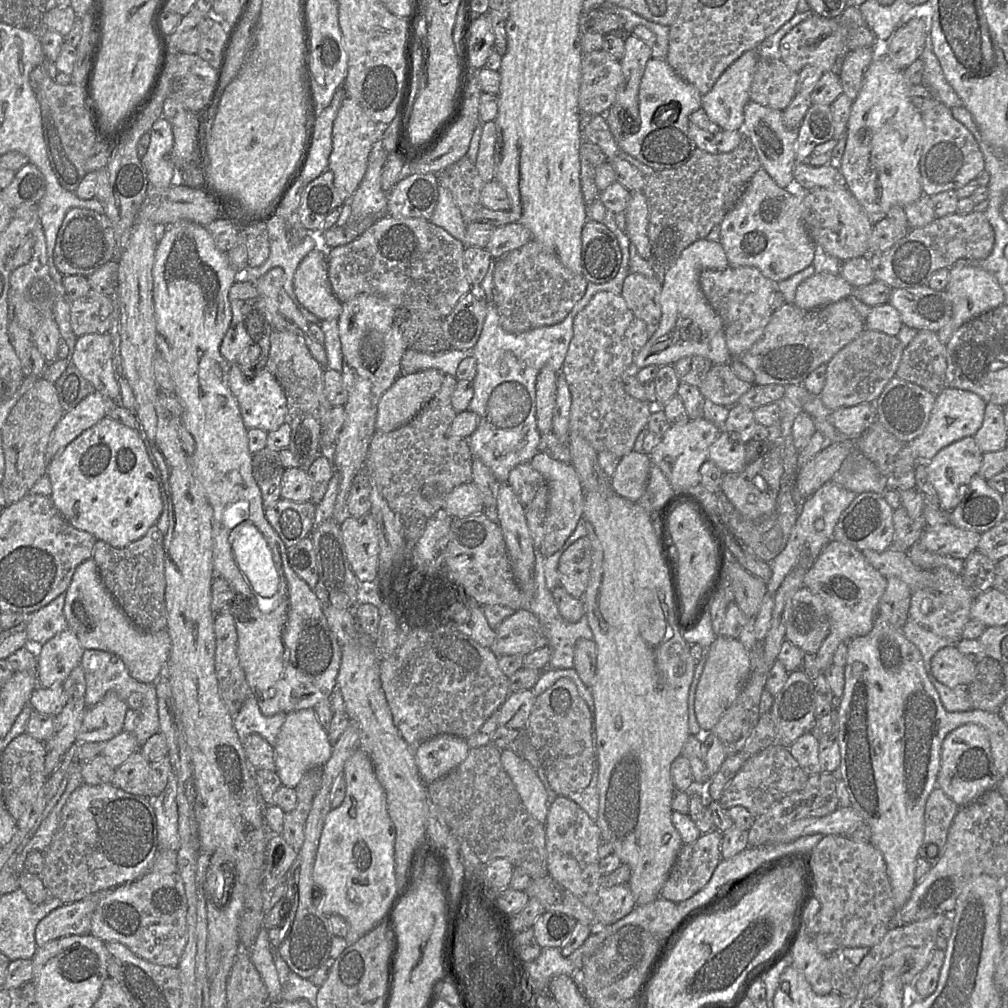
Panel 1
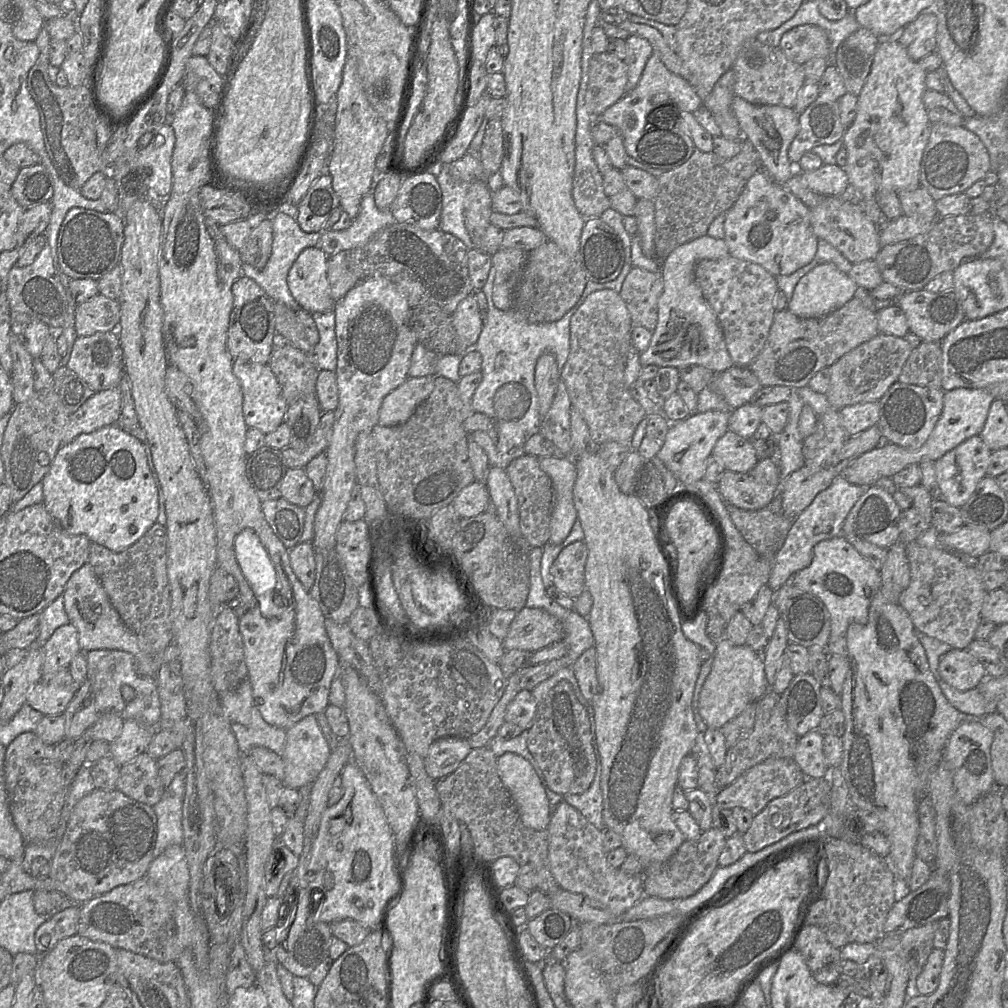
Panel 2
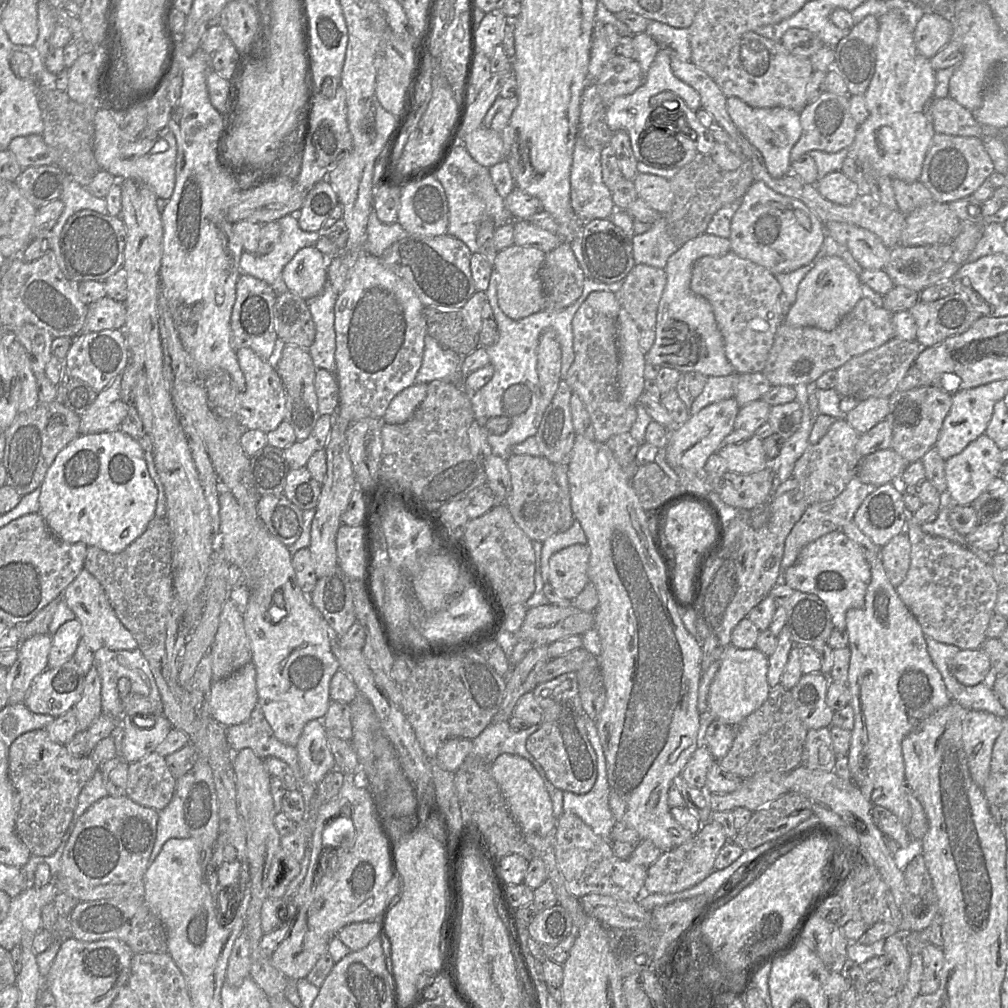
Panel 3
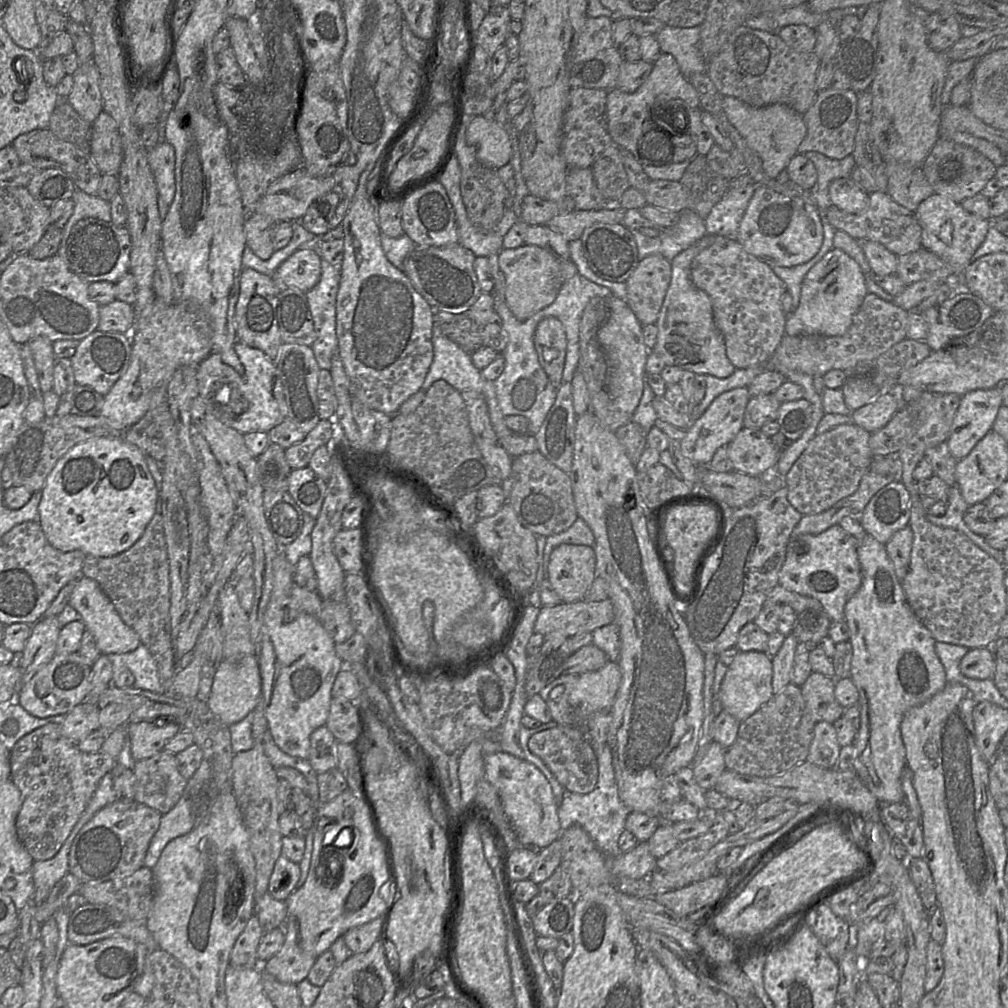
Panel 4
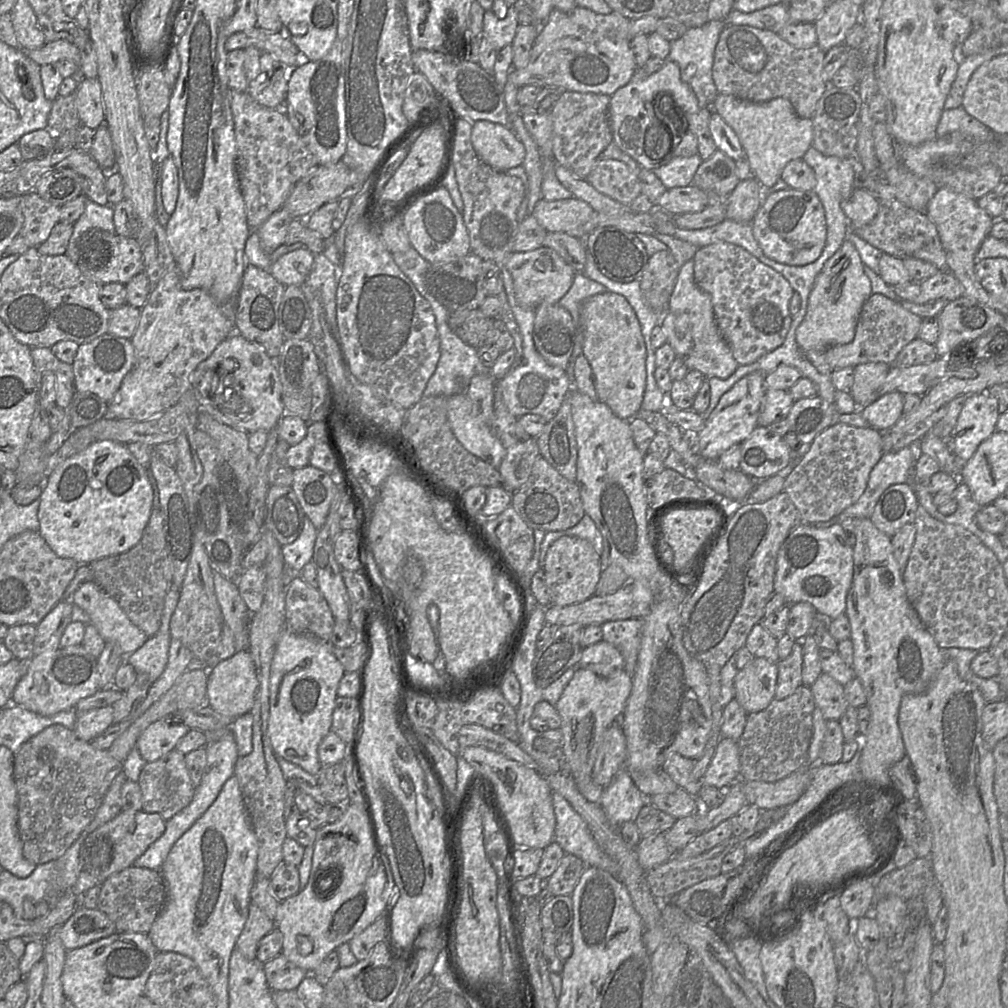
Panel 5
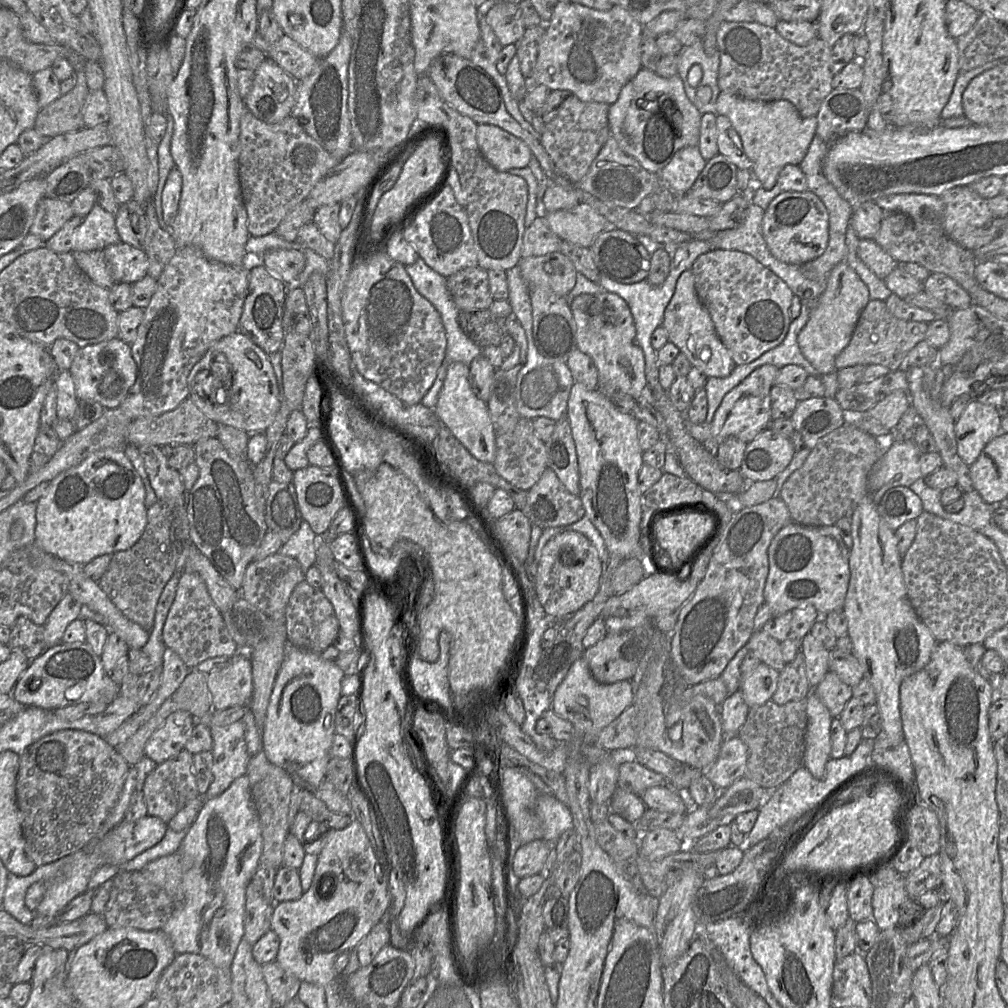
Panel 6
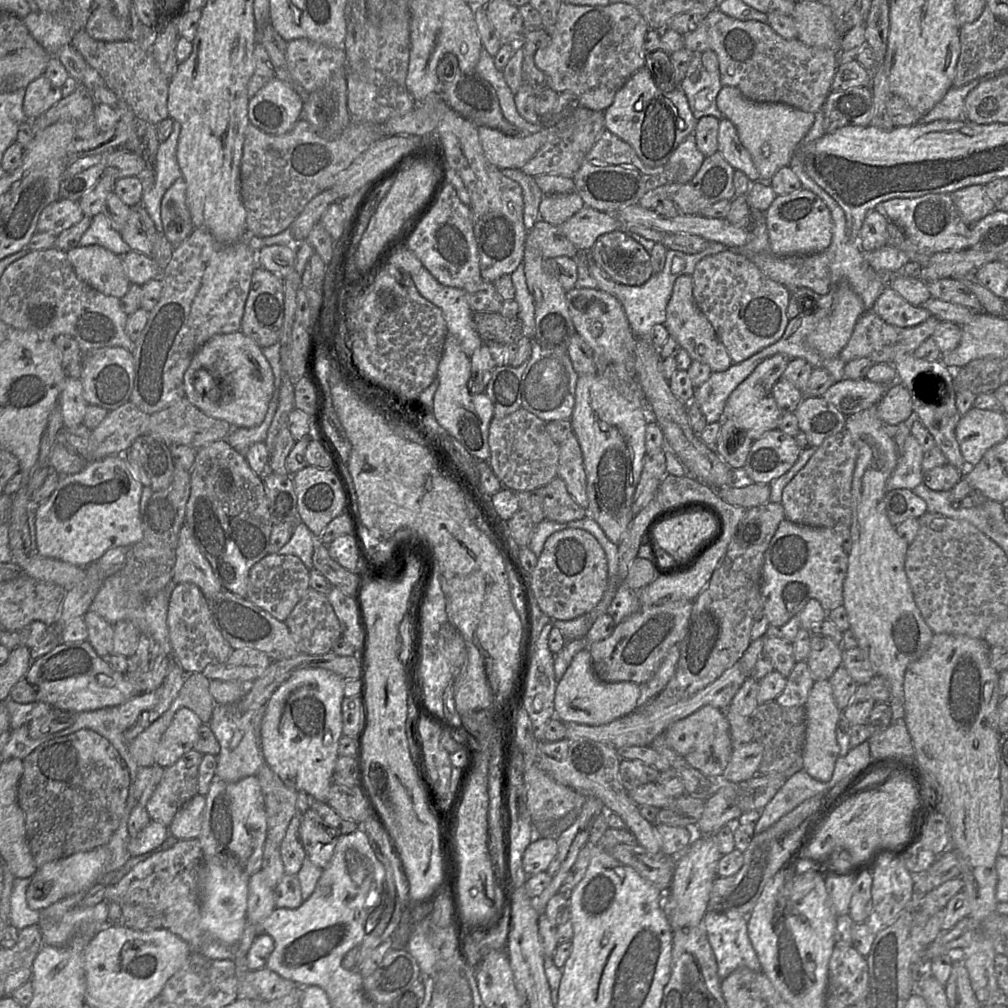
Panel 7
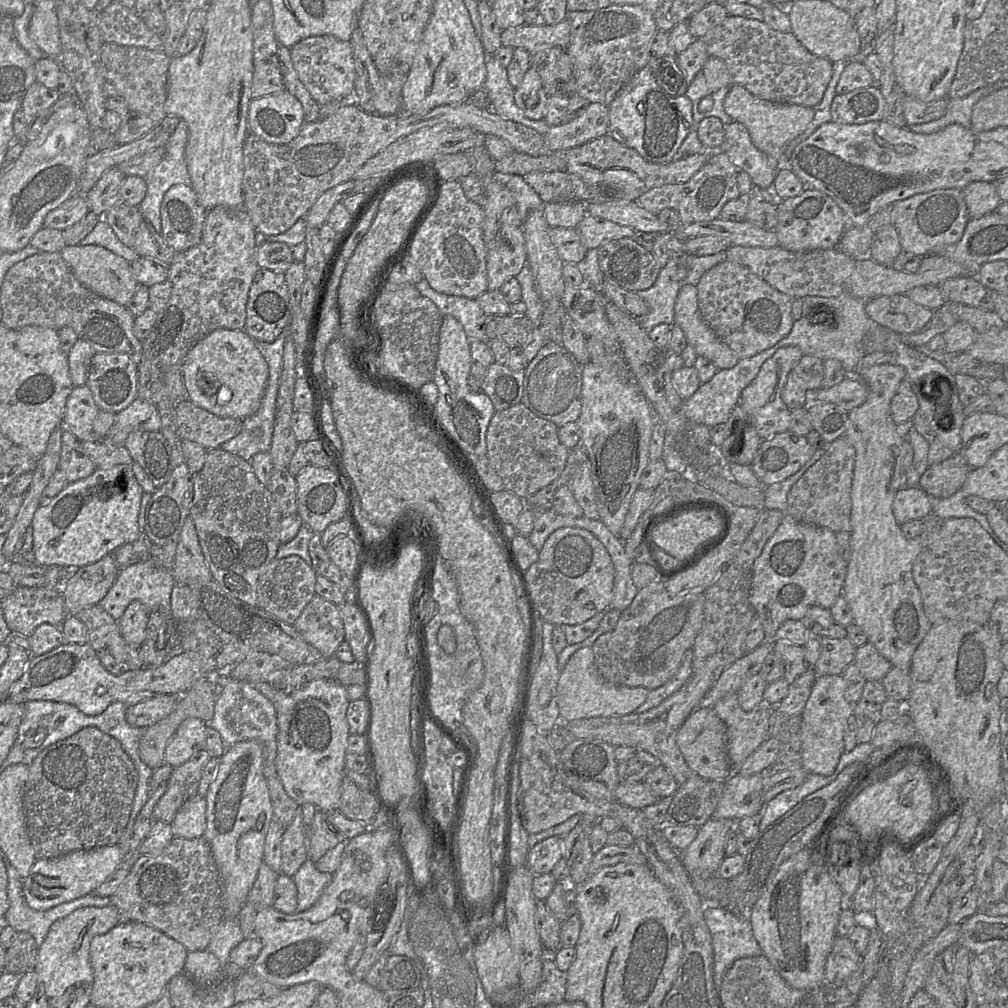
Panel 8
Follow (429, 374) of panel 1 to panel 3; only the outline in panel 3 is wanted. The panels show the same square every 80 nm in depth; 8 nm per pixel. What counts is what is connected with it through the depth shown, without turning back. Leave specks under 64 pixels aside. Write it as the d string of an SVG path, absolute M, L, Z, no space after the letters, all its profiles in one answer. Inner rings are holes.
M415 382L399 392L390 402L382 420L388 424L408 421L427 395L428 384Z

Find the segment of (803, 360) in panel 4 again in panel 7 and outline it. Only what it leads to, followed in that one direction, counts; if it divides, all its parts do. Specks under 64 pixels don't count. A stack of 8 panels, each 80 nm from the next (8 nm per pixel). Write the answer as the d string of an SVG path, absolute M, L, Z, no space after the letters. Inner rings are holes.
M873 309L864 311L857 320L847 345L842 349L838 357L845 364L854 359L869 358L875 364L887 363L894 365L895 360L899 360L901 356L913 353L922 342L930 338L939 322L940 320L932 315L929 319L916 326L898 327L885 322Z

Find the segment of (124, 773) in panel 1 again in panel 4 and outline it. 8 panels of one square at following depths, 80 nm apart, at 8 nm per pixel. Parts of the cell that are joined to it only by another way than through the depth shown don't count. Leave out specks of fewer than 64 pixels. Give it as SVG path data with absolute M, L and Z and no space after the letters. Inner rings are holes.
M162 750L155 755L136 761L132 769L135 775L134 800L165 814L169 812L179 801L187 785L178 767L176 755Z

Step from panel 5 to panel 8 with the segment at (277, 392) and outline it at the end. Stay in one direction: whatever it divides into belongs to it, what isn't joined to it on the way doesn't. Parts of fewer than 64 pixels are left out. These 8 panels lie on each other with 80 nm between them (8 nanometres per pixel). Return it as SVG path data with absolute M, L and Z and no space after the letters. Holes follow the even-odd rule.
M244 330L212 331L189 350L180 371L189 401L218 417L241 420L260 408L269 377L256 341Z

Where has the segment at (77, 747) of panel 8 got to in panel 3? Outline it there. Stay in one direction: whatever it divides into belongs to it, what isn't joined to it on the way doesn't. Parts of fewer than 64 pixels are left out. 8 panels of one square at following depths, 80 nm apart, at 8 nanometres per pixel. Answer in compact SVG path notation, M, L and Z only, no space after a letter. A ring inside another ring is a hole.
M45 728L14 740L8 748L8 770L20 800L16 832L32 855L46 857L57 850L73 818L78 796L99 766L90 755L71 755L65 744L54 741Z

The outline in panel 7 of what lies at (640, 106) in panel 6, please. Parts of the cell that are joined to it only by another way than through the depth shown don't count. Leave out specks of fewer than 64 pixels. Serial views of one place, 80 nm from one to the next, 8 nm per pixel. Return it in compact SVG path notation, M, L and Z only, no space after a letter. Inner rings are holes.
M646 67L635 72L618 90L613 103L604 111L604 120L605 129L630 145L639 159L652 168L665 166L698 123L680 85L672 92L661 90Z

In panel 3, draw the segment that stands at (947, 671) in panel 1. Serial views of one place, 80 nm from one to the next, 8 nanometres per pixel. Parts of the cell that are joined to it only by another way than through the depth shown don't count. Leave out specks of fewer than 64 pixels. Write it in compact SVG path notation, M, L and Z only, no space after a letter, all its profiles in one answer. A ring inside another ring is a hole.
M981 649L961 650L949 661L949 669L965 686L975 686L996 675L989 657Z

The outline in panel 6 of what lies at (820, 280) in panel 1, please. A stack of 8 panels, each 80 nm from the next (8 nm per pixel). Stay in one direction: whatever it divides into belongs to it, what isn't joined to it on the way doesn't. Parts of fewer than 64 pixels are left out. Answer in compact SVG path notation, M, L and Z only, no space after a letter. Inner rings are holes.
M849 225L846 232L847 258L831 270L825 290L797 337L802 354L821 374L837 371L835 359L849 344L859 316L870 300L867 285L849 265L858 256L859 240L856 231Z

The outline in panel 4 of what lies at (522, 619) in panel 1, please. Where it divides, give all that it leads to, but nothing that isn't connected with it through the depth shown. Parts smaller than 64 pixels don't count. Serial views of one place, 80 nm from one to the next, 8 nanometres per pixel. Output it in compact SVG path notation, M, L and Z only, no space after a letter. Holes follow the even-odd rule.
M610 599L599 602L561 602L555 606L541 606L534 624L534 633L546 635L558 631L567 637L592 632L614 623L614 609Z

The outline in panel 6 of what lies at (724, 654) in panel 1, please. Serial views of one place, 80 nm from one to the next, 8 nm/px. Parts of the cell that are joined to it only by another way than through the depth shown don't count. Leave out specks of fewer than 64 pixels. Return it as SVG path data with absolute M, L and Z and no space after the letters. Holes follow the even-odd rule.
M763 662L750 673L743 673L740 690L746 704L752 708L771 700L778 680L779 672Z

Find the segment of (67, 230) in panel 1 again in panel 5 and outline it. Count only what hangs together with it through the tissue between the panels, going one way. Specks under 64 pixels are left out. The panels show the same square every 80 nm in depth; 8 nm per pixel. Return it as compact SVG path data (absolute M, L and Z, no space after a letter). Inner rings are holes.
M90 229L84 232L76 242L75 239L72 239L73 234L74 230L64 254L67 255L86 276L90 277L97 283L122 283L125 285L135 275L144 272L142 249L135 238L121 236L117 233L110 233L101 229Z

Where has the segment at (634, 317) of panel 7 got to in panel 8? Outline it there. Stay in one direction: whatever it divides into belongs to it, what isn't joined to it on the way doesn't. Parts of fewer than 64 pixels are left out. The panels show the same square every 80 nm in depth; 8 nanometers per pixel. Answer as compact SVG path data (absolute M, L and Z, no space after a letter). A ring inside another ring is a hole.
M726 250L714 255L695 256L690 254L673 254L668 263L661 269L655 283L646 290L637 291L642 300L646 303L648 311L646 314L635 317L639 325L649 334L654 326L658 324L674 324L674 306L680 288L686 284L697 286L702 275L715 265L727 259Z

